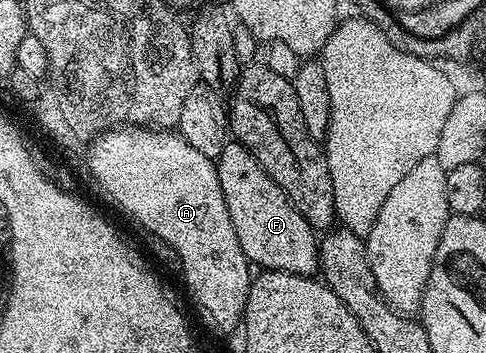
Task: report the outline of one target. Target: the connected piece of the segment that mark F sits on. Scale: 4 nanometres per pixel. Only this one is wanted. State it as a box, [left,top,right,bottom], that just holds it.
[215,141,319,275]

